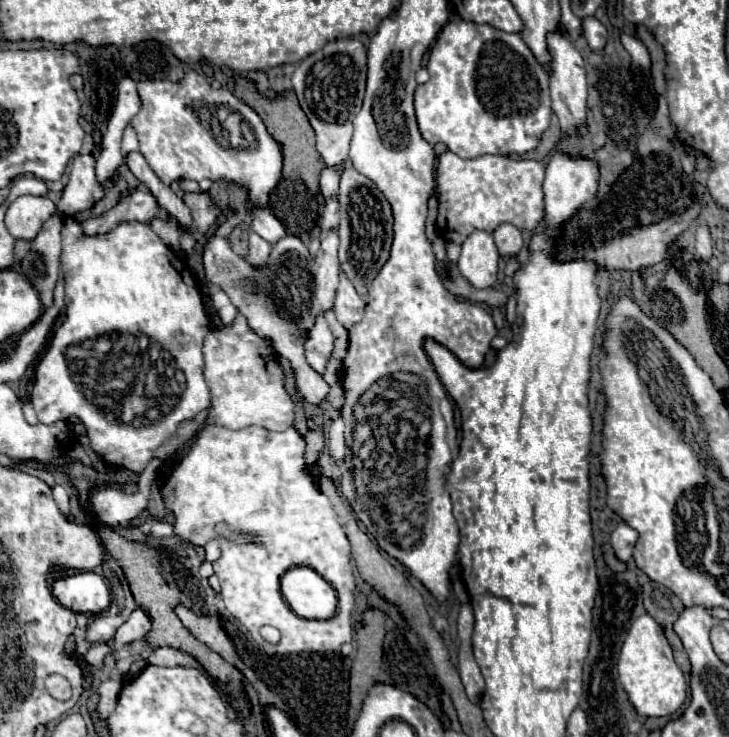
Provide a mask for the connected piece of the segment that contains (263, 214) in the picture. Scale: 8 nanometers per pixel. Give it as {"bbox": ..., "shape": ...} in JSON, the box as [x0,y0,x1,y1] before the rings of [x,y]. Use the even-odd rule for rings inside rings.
{"bbox":[253,208,285,244],"shape":[[[261,208],[261,210],[255,212],[253,228],[255,228],[257,234],[259,234],[261,238],[265,238],[269,244],[275,244],[277,240],[281,240],[281,238],[285,236],[283,224],[281,224],[267,208]]]}

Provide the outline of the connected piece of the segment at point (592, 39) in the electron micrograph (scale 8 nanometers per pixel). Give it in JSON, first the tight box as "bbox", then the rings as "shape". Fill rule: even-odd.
{"bbox":[583,16,607,50],"shape":[[[593,16],[583,20],[583,36],[585,36],[591,50],[601,50],[605,46],[605,42],[607,42],[605,26]]]}

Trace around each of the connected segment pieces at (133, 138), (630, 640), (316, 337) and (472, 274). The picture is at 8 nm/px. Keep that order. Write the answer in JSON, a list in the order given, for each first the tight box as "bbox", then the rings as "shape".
[{"bbox":[121,126,139,158],"shape":[[[127,126],[125,134],[123,134],[123,148],[121,148],[121,154],[123,154],[123,158],[125,158],[129,152],[135,152],[135,150],[139,150],[137,134],[133,134],[133,128]]]},{"bbox":[617,614,687,718],"shape":[[[649,614],[639,616],[631,624],[629,634],[621,648],[617,672],[619,672],[619,682],[621,682],[623,690],[627,692],[627,698],[639,716],[647,716],[647,718],[671,716],[673,712],[677,712],[683,706],[683,702],[687,698],[685,676],[673,660],[671,646],[667,642],[661,626],[653,618],[649,618]]]},{"bbox":[305,316,333,374],"shape":[[[319,316],[315,320],[315,326],[307,334],[305,354],[307,354],[309,366],[313,370],[317,370],[319,374],[323,374],[325,366],[333,354],[333,334],[331,334],[327,320],[323,316]]]},{"bbox":[459,230,499,288],"shape":[[[475,230],[461,244],[459,270],[475,288],[489,288],[497,280],[499,254],[489,232]]]}]

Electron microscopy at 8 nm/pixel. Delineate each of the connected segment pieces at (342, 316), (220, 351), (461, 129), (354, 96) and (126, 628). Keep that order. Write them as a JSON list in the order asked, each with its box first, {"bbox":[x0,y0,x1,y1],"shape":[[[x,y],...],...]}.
[{"bbox":[335,272,365,328],"shape":[[[341,272],[339,292],[337,292],[337,300],[335,300],[335,316],[337,316],[337,320],[345,328],[349,328],[349,326],[357,324],[363,318],[363,308],[365,308],[363,296],[357,294],[351,280]]]},{"bbox":[203,314,295,430],"shape":[[[237,314],[231,326],[211,330],[205,338],[203,354],[204,376],[211,394],[207,424],[223,426],[229,430],[243,430],[247,426],[285,430],[293,424],[295,402],[285,390],[283,366],[271,348],[271,340],[249,328],[245,316]]]},{"bbox":[415,20,551,158],"shape":[[[449,20],[437,36],[429,62],[429,82],[415,90],[415,114],[423,140],[431,146],[443,142],[459,158],[477,158],[485,154],[525,154],[539,146],[541,134],[549,126],[551,96],[549,78],[535,60],[519,34],[507,34],[489,24]]]},{"bbox":[291,38,365,168],"shape":[[[357,38],[335,40],[325,44],[323,50],[301,60],[291,76],[299,104],[317,134],[317,152],[329,168],[341,166],[349,158],[353,118],[359,114],[365,96],[365,76],[365,46]]]},{"bbox":[115,608,151,646],"shape":[[[137,608],[137,610],[133,610],[133,614],[129,616],[129,620],[117,628],[115,642],[117,642],[119,646],[127,646],[127,644],[131,644],[131,642],[135,642],[135,640],[145,638],[149,630],[151,630],[151,620],[149,620],[149,616],[147,616],[141,608]]]}]

